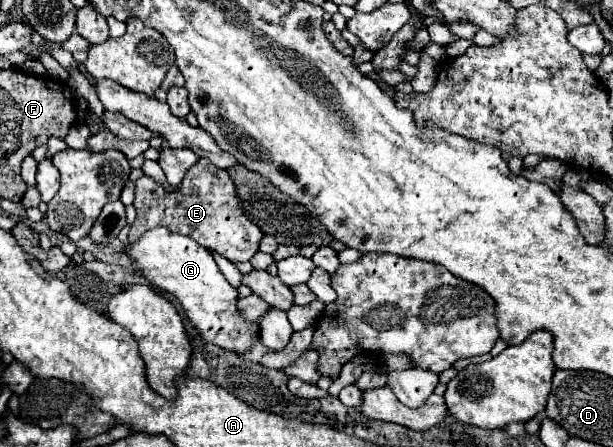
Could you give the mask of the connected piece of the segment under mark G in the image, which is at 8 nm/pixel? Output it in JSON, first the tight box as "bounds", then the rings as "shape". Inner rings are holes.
{"bounds":[129,228,259,352],"shape":[[[153,228],[143,234],[129,248],[133,268],[143,272],[157,288],[171,292],[185,308],[187,318],[199,330],[205,342],[213,342],[233,352],[247,352],[259,342],[259,324],[245,322],[241,310],[237,310],[239,292],[221,274],[213,254],[197,244],[191,236],[169,232],[167,228]]]}

